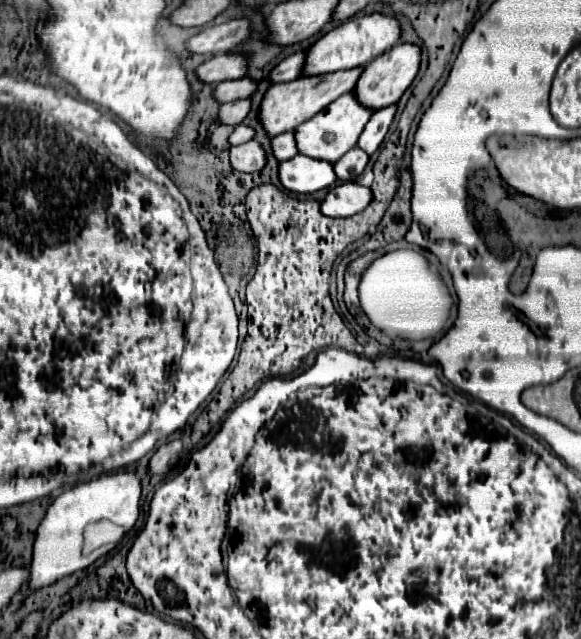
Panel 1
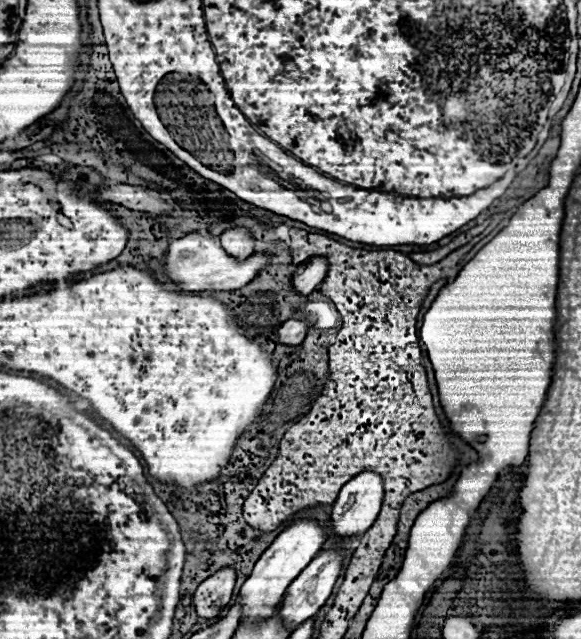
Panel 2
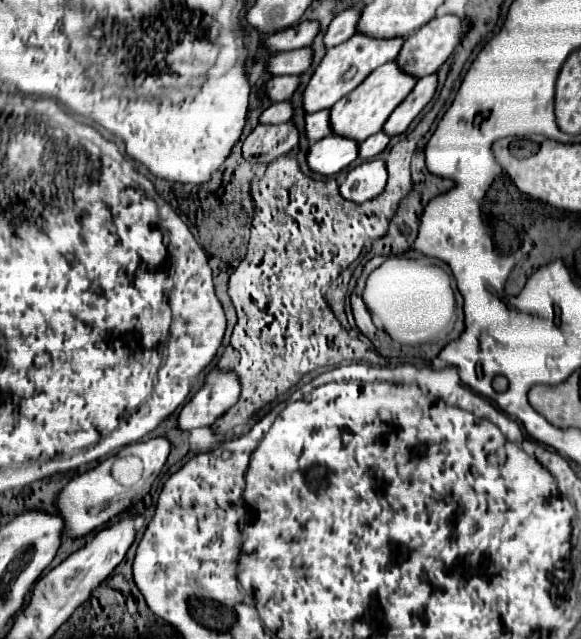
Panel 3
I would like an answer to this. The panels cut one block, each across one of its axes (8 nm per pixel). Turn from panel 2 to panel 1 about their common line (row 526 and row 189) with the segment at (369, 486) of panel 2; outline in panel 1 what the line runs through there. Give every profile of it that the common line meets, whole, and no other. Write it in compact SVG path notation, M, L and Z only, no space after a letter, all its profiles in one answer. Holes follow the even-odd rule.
M356 182L336 184L320 204L320 212L330 218L346 218L354 216L370 204L370 188L360 186Z

